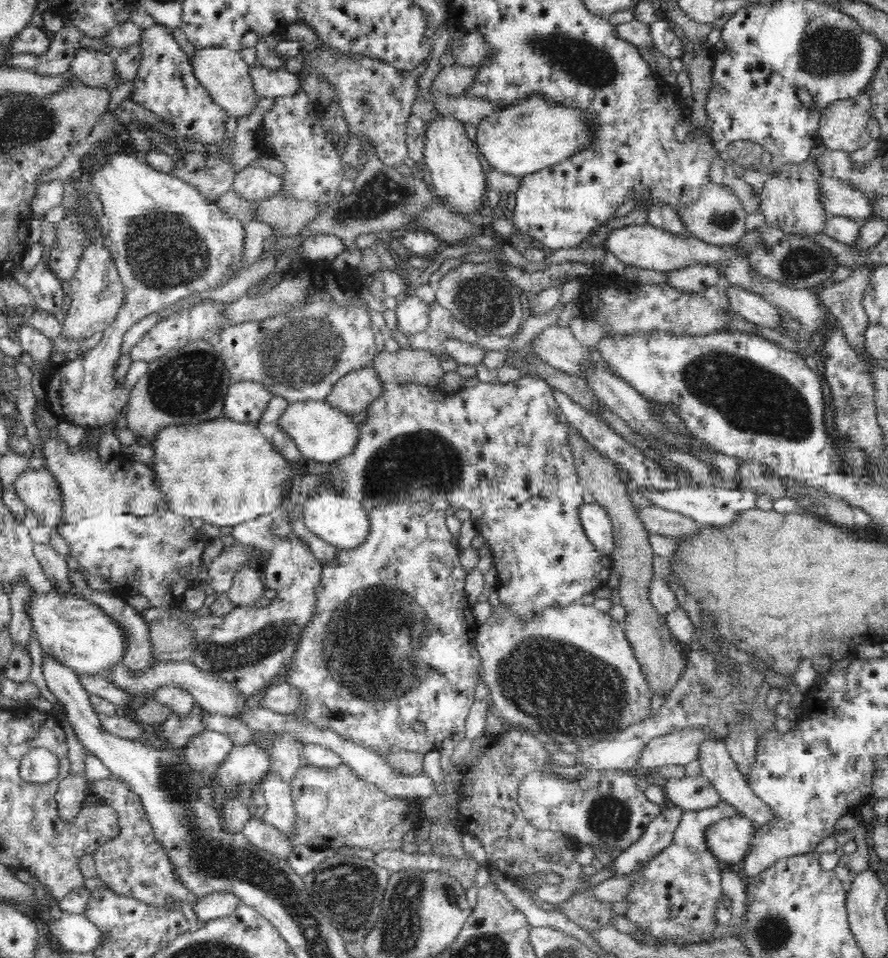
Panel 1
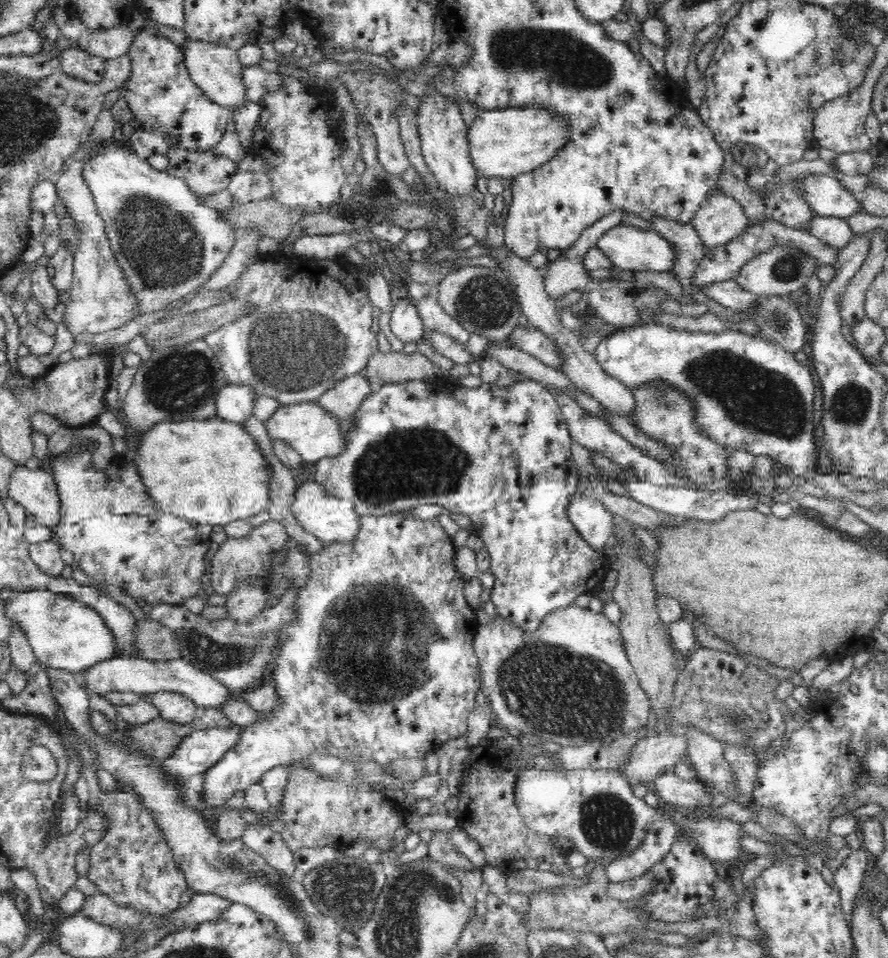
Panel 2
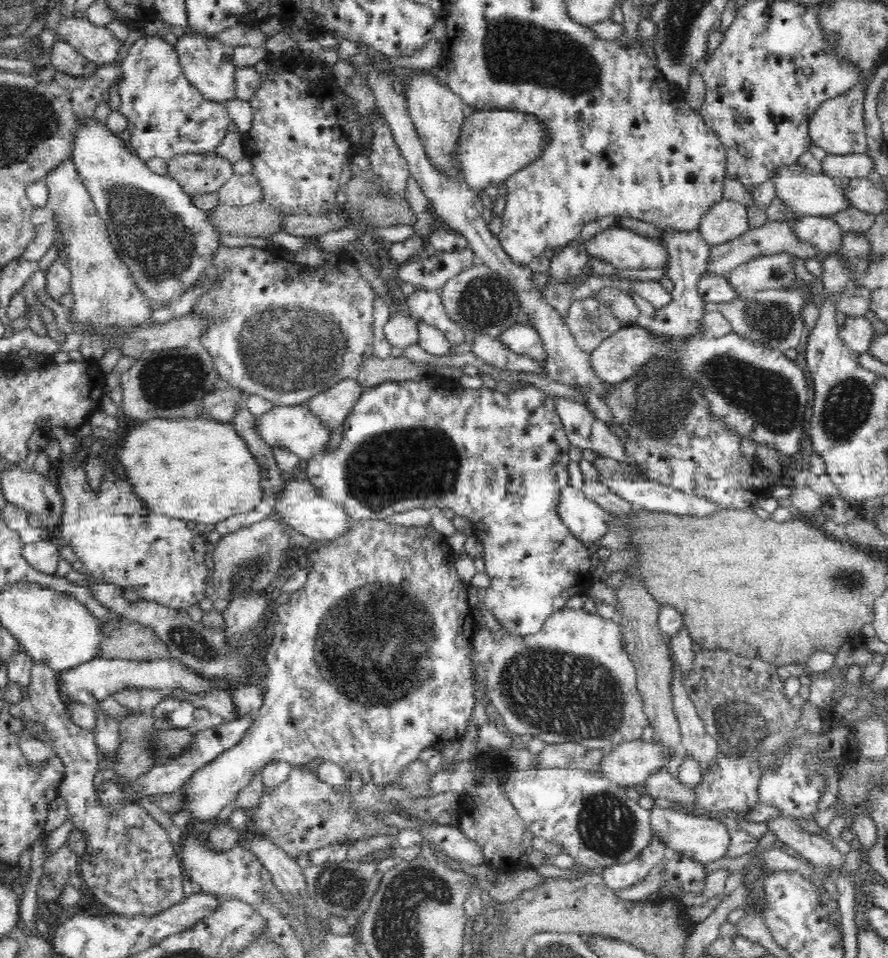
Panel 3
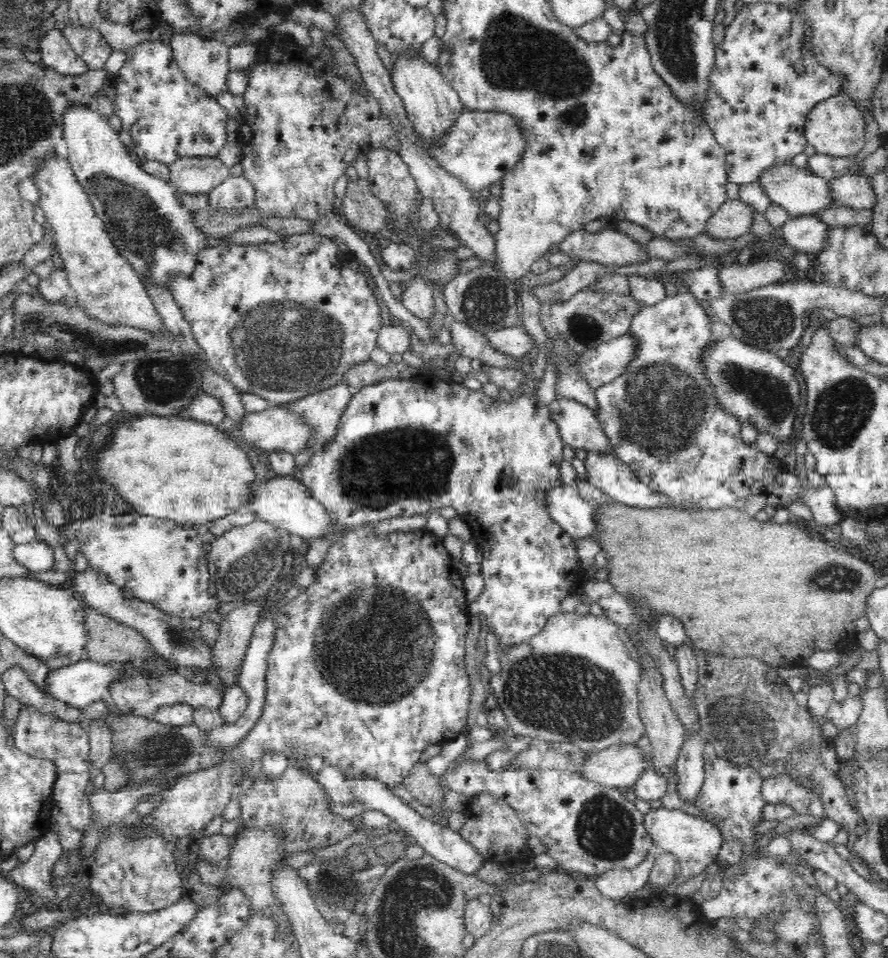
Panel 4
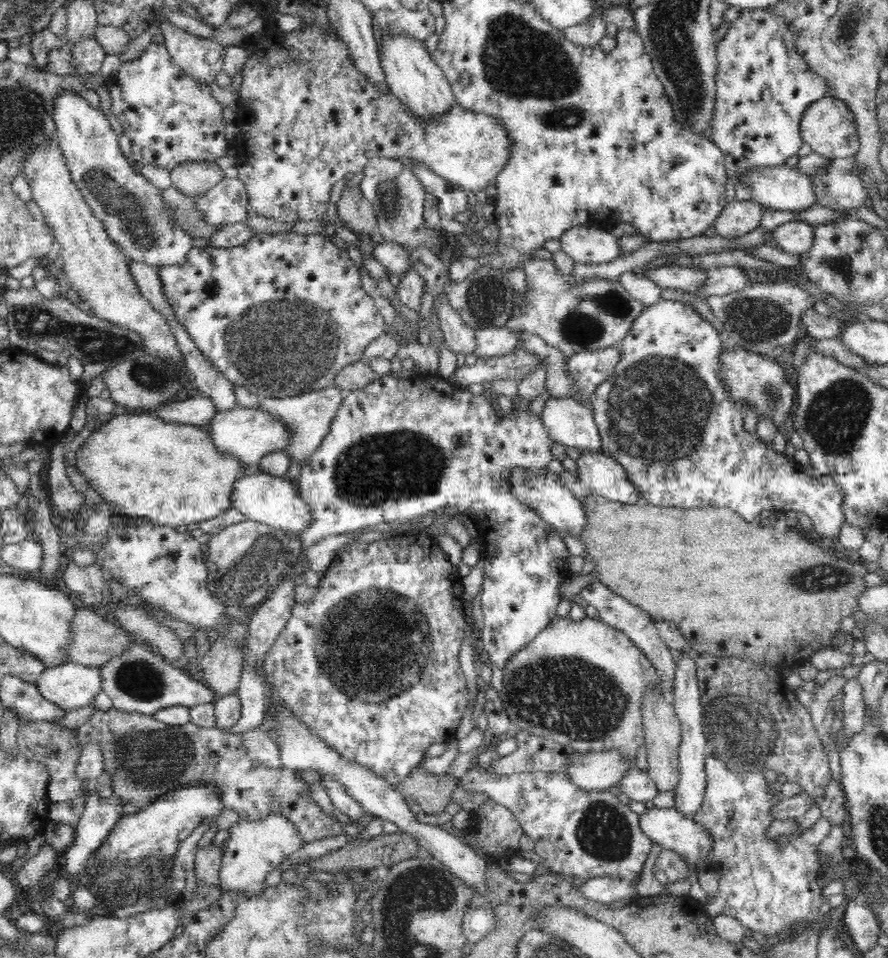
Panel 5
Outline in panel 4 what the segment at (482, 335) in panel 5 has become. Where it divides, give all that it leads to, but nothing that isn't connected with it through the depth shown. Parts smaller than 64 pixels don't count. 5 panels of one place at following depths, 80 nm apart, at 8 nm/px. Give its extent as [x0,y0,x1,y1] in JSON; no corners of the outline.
[485,324,537,358]

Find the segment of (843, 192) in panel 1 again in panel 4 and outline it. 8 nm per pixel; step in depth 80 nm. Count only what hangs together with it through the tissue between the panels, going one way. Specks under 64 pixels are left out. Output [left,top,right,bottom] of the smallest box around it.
[756,164,832,218]

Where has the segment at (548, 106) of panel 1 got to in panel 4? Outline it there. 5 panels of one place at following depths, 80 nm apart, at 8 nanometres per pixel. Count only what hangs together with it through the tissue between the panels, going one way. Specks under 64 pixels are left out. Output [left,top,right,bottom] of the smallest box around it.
[420,108,525,193]

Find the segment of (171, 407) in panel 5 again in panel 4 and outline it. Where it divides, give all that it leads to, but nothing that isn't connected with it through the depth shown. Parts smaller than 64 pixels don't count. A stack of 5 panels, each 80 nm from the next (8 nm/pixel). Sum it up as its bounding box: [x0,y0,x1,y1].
[172,392,226,426]

